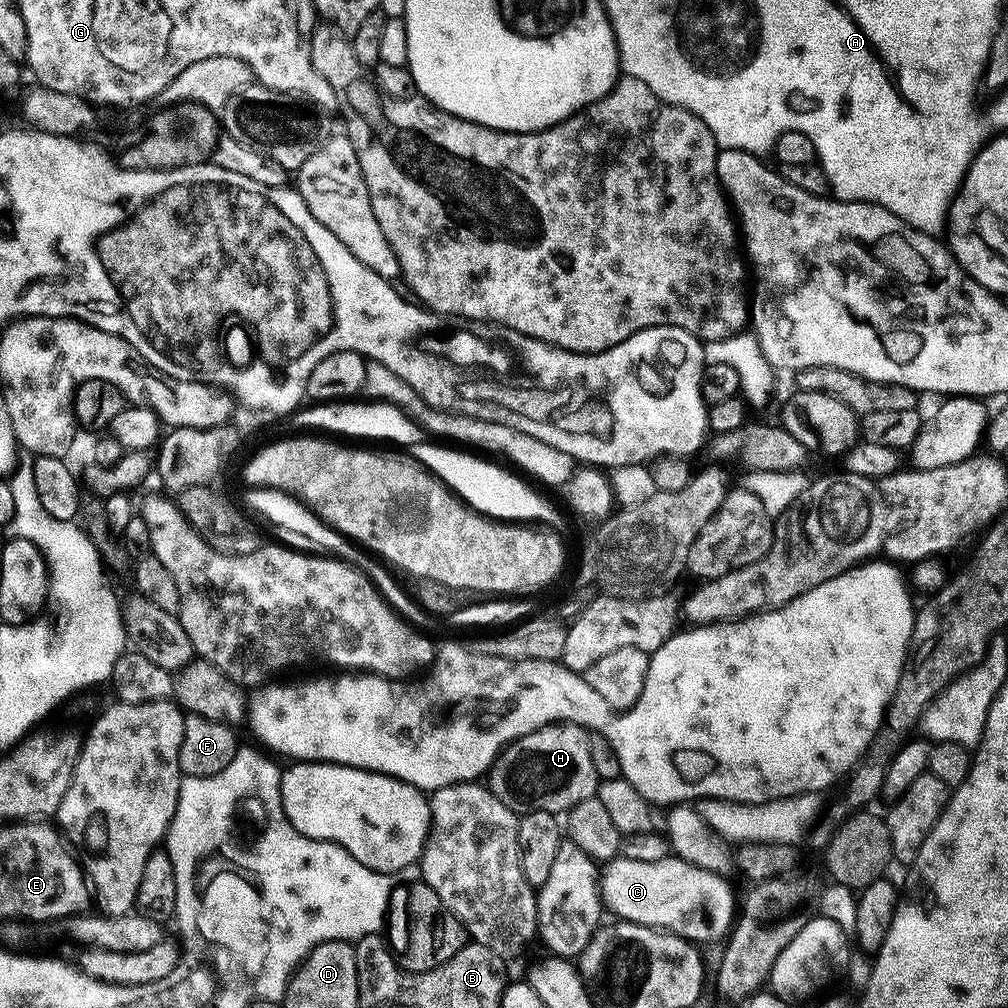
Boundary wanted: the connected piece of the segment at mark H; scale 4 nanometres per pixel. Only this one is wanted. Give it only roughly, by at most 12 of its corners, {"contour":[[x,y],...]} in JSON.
{"contour":[[547,724],[504,745],[486,786],[511,812],[595,796],[588,732]]}

